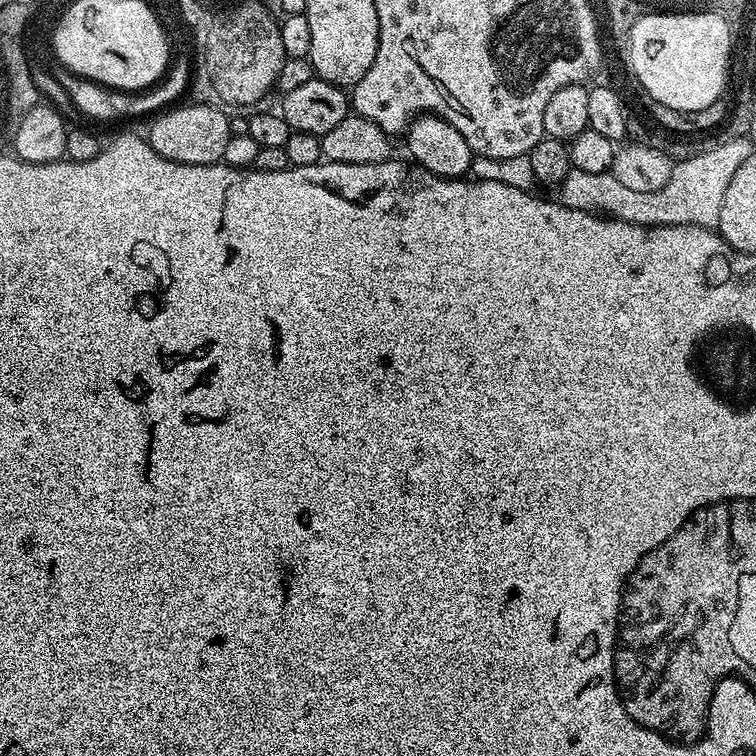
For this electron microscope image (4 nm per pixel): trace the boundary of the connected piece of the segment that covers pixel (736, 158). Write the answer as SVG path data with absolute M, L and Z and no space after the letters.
M737 140L736 143L727 144L724 148L708 153L708 156L689 161L688 164L678 161L673 163L670 182L666 182L662 190L654 190L650 194L642 194L638 190L629 190L627 186L622 186L622 182L618 182L611 171L589 174L587 170L573 167L558 186L558 200L574 210L641 224L644 228L697 224L703 228L715 229L720 222L726 186L730 186L730 178L734 178L738 166L742 166L742 162L746 162L746 158L751 156L753 154L749 151L749 144L744 140Z

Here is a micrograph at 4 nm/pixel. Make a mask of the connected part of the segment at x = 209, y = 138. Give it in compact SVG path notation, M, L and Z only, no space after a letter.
M189 102L185 108L169 107L155 117L156 121L148 128L148 146L162 158L170 158L179 164L214 164L224 159L228 141L228 119L219 108L208 104Z

